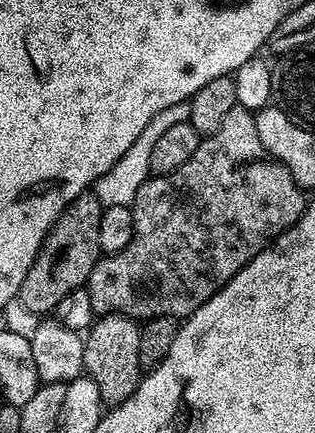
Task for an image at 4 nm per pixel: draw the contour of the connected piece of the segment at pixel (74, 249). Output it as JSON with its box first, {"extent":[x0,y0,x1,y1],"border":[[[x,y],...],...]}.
{"extent":[17,190,104,313],"border":[[[88,190],[71,201],[55,219],[43,239],[33,266],[29,266],[29,274],[25,274],[19,287],[17,299],[31,312],[54,313],[65,294],[73,294],[73,290],[86,285],[93,266],[101,259],[97,233],[101,227],[103,210],[104,206],[96,198],[94,191]]]}

